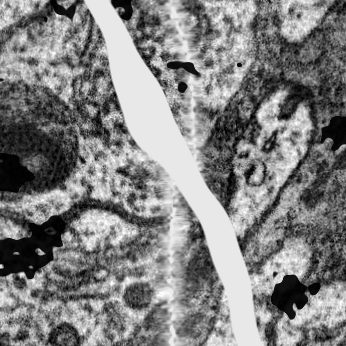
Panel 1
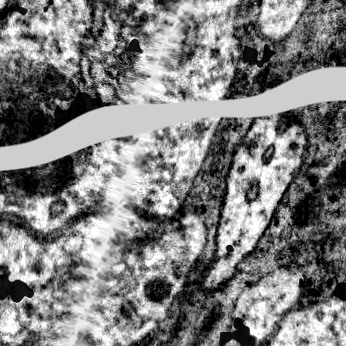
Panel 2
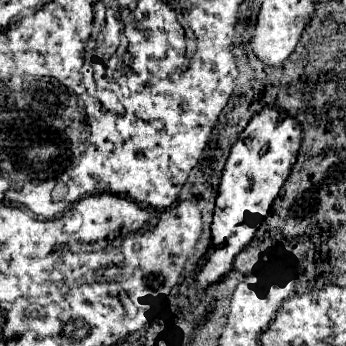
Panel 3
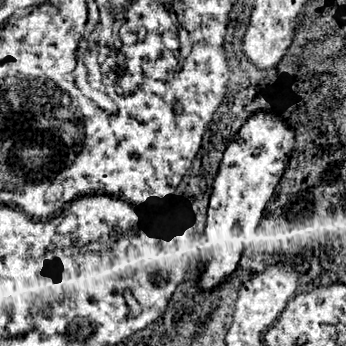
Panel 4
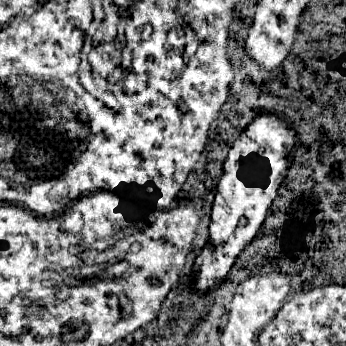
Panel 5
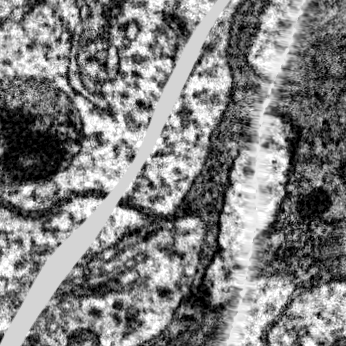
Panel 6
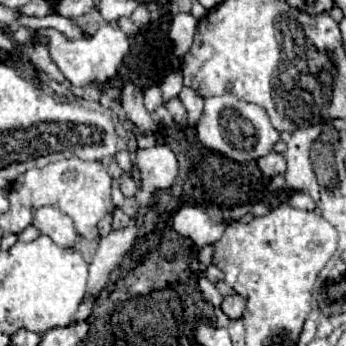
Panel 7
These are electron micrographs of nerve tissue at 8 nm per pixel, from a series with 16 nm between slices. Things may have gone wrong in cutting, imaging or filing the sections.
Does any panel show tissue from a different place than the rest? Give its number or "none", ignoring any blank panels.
7

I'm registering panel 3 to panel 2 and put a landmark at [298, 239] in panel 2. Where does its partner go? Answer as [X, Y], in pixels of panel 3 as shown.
[295, 232]

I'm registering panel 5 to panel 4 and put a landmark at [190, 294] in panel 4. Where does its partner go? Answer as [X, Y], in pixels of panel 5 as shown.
[185, 295]

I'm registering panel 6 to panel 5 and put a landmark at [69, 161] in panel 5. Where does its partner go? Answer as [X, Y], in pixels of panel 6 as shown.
[60, 163]

